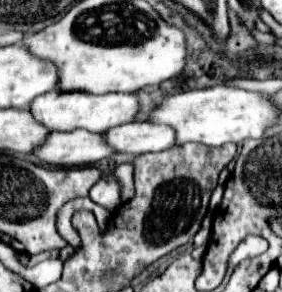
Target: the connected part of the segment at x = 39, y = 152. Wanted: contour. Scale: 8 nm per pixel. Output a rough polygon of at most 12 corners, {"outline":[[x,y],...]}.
{"outline":[[52,131],[34,155],[82,167],[112,157],[100,133]]}

